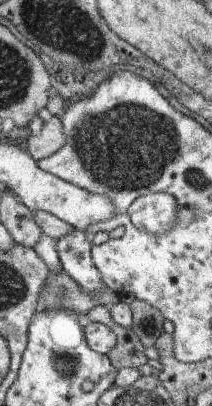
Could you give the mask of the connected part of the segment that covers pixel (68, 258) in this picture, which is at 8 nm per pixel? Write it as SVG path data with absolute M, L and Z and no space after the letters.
M74 228L70 234L56 241L62 269L82 286L84 292L94 294L107 288L91 257L93 244L87 240L87 233Z

